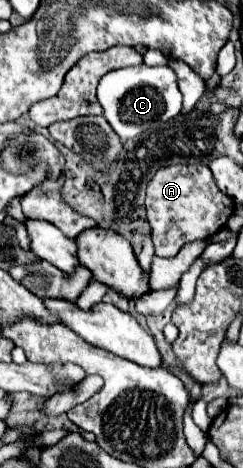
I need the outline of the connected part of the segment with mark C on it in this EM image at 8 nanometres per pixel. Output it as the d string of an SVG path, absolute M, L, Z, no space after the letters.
M126 67L104 75L98 83L98 101L104 109L106 121L122 141L128 141L146 129L176 117L182 111L182 93L176 83L174 71L166 67Z

